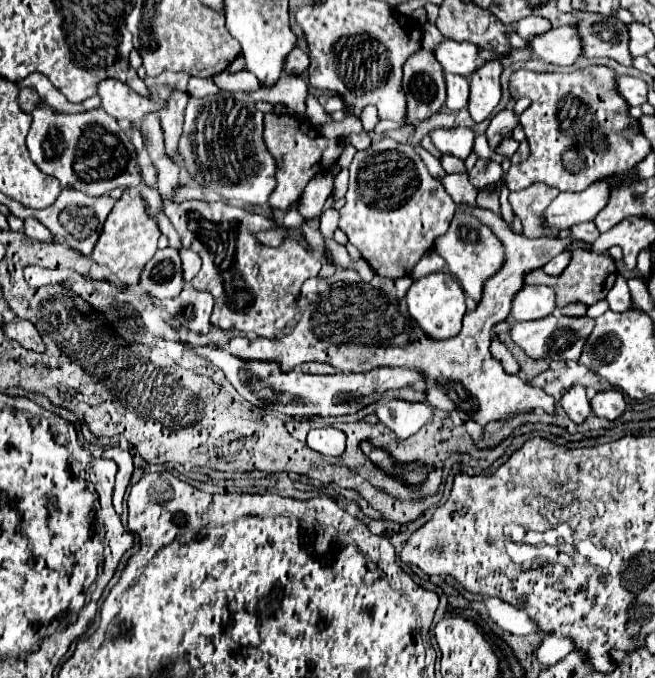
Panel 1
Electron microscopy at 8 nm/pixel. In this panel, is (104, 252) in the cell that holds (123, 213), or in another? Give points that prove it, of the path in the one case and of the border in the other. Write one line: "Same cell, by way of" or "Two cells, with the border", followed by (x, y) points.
Same cell, by way of (113, 241)

